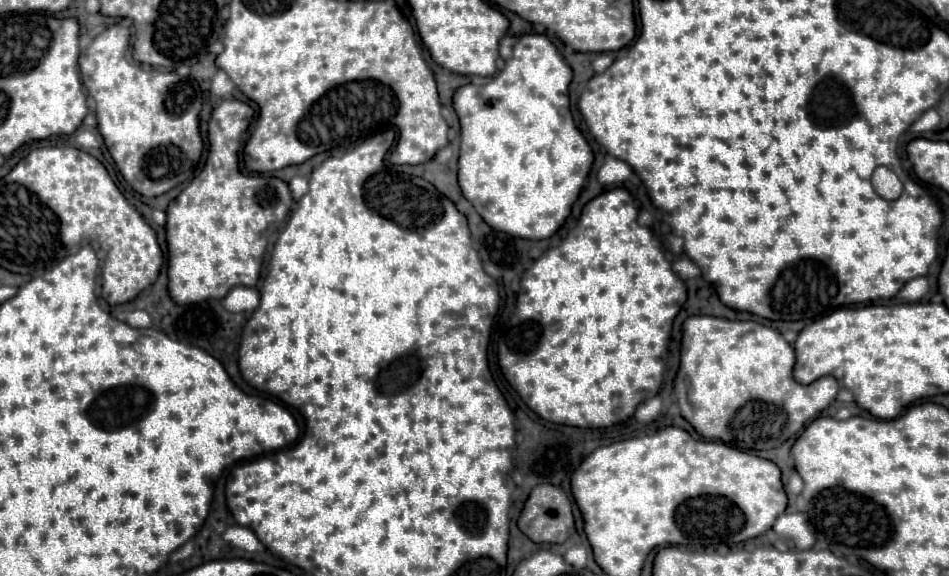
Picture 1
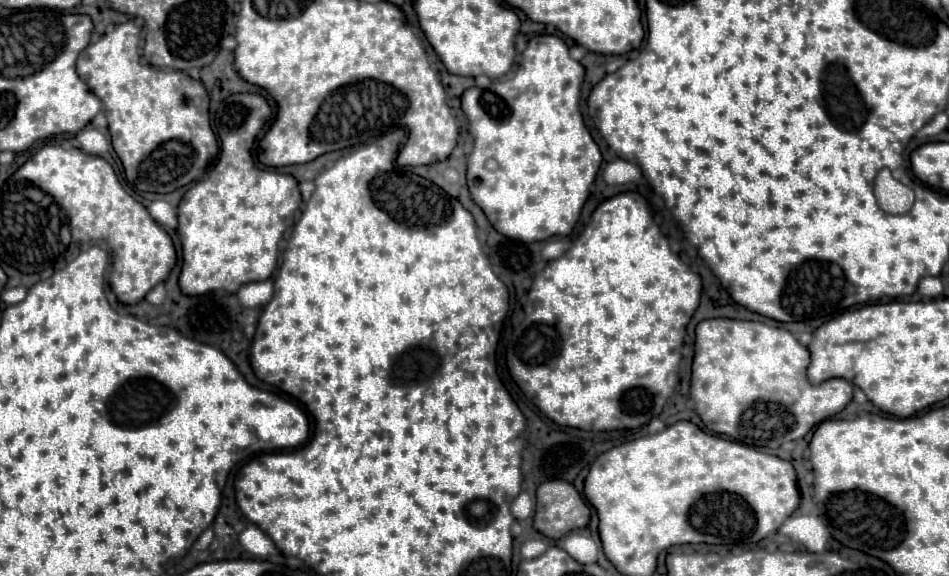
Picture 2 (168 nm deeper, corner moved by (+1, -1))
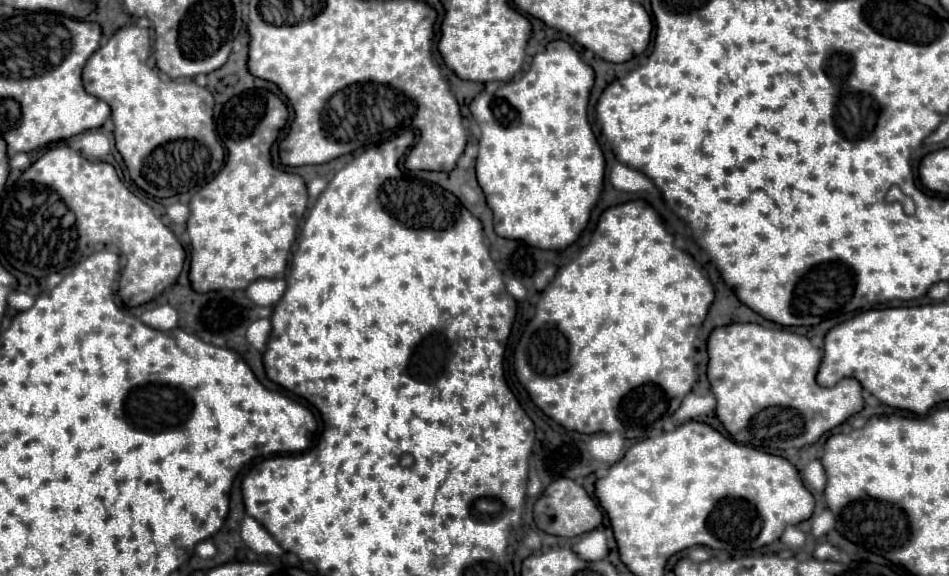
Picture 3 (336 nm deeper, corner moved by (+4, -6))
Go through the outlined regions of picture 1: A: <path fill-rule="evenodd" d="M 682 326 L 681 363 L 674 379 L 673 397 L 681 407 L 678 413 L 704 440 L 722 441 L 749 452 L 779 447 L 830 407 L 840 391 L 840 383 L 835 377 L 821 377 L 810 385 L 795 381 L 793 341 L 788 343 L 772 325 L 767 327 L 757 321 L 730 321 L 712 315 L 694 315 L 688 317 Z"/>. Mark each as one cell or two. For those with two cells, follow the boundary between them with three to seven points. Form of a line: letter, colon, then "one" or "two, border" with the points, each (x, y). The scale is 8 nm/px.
A: one

